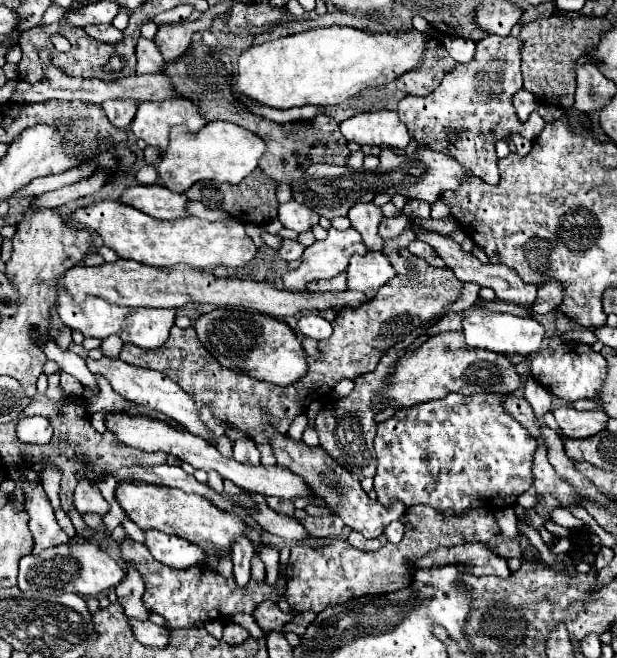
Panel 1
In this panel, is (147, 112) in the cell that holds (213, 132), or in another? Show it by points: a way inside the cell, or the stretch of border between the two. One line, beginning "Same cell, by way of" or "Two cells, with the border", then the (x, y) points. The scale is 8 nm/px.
Two cells, with the border (163, 151), (167, 149), (172, 127), (186, 126), (187, 130), (196, 132), (205, 127), (207, 122)

